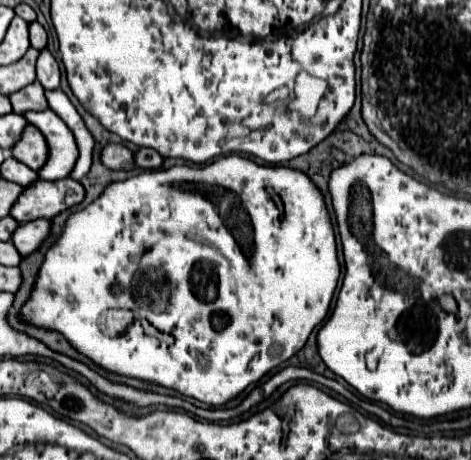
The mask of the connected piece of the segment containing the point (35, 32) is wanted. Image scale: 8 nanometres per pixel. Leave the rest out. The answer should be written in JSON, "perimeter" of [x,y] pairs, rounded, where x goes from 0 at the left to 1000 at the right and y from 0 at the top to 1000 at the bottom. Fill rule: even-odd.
{"perimeter":[[[76,46],[64,50],[64,93],[81,111],[89,111],[98,102],[98,93],[102,93],[102,80],[98,80],[93,59],[85,50],[76,50]]]}

